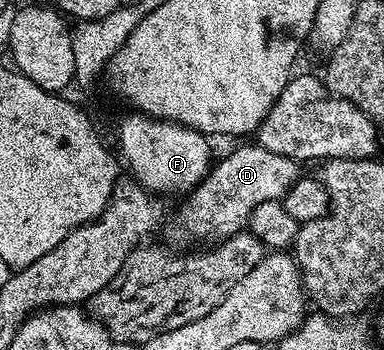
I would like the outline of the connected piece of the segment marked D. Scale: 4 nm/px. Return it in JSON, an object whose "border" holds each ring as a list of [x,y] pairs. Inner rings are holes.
{"border":[[[257,143],[243,145],[212,164],[207,176],[183,199],[175,225],[187,237],[208,237],[208,242],[218,243],[240,232],[250,222],[257,203],[280,200],[300,176],[299,169],[297,162],[285,155],[265,151]]]}

